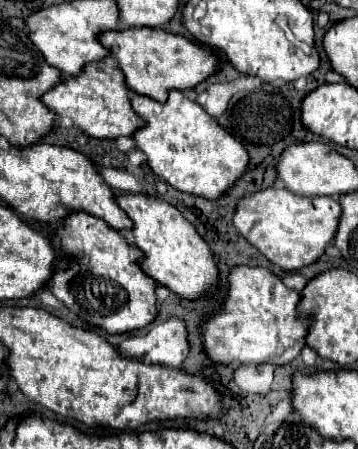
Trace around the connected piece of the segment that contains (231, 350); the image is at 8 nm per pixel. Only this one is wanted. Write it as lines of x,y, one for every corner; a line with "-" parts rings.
237,266
229,274
223,312
205,320
203,344
213,362
257,362
283,366
291,362
305,346
311,318
299,316
297,304
301,294
287,288
279,276
263,266

